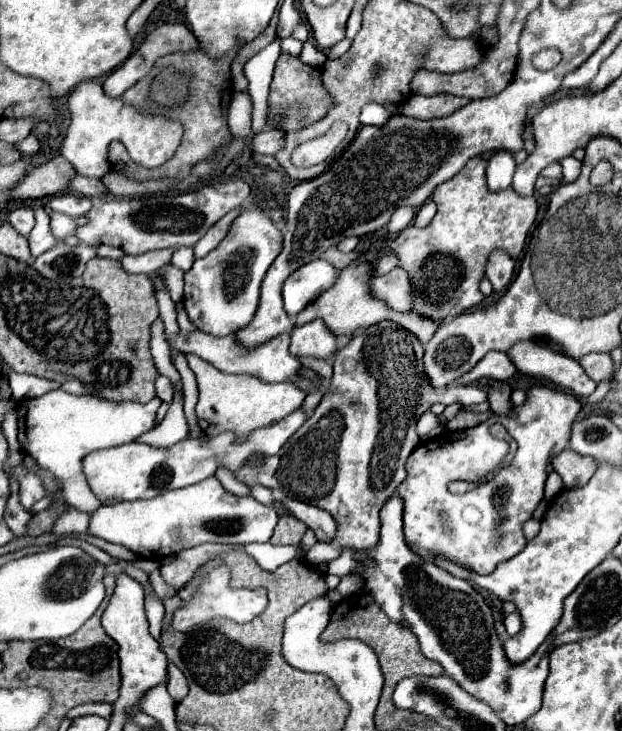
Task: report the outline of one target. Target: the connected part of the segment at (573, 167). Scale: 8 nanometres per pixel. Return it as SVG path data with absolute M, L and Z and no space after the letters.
M572 155L566 157L566 159L562 159L560 165L562 165L562 171L564 171L564 181L566 181L566 183L574 181L574 179L580 175L580 165L582 165L582 161L574 159Z

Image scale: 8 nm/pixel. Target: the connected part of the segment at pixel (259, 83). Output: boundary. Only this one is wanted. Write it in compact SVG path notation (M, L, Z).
M277 37L266 49L254 55L244 67L244 73L248 77L248 93L252 95L252 103L254 103L254 117L252 117L254 133L260 133L266 127L270 81L280 54L281 39Z

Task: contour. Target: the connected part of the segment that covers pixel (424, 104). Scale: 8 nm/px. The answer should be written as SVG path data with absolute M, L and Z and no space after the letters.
M410 95L406 103L400 105L400 113L406 117L416 119L434 119L434 117L446 117L454 113L458 107L466 105L470 99L456 97L456 95L436 95L436 97L424 97L424 95Z

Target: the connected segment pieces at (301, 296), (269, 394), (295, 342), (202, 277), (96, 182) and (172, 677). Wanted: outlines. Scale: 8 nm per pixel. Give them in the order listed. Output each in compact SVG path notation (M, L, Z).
M316 259L306 265L302 265L290 279L284 283L284 307L288 315L298 315L308 303L312 303L322 291L328 291L336 279L338 279L338 269L324 261Z
M186 355L190 369L194 369L198 377L198 405L196 405L196 415L198 415L198 425L206 435L218 435L222 431L234 431L238 435L238 441L246 439L250 431L258 427L266 427L270 423L276 423L278 419L284 419L292 411L296 411L306 393L292 383L262 383L256 377L250 375L230 375L224 371L218 371L214 365L206 363L198 355Z
M320 319L306 323L304 327L294 327L292 331L290 353L296 357L330 359L336 353L336 347L336 337Z
M254 203L246 205L246 209L242 211L242 215L232 223L228 235L224 237L224 241L210 251L206 257L196 259L192 269L184 273L186 285L184 285L184 309L188 313L188 319L204 333L210 333L214 337L226 337L232 335L236 331L240 331L242 327L246 327L256 313L258 307L258 299L260 299L260 285L262 279L268 271L268 267L272 265L272 261L278 257L278 253L282 251L282 233L278 231L278 227L270 221L270 217L266 215L266 211Z
M78 175L74 179L72 189L82 193L84 197L104 197L104 195L108 195L106 185L100 183L100 179L90 179L90 177L82 177L82 175Z
M170 663L170 665L168 665L168 693L170 693L172 699L178 703L178 701L184 699L186 691L188 691L186 677L182 675L182 671L180 671L174 663Z

